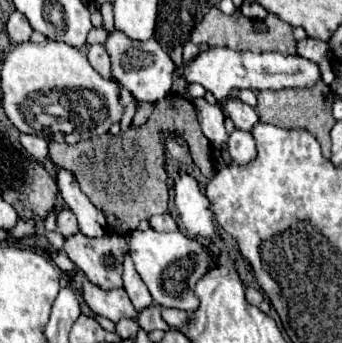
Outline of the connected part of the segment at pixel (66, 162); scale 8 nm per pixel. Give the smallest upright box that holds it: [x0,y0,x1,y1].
[50,95,216,235]

